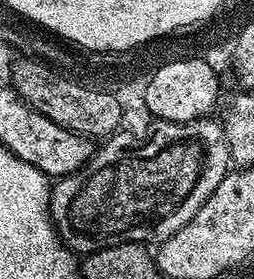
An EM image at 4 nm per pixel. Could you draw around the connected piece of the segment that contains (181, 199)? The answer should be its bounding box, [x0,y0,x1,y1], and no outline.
[51,117,232,253]

